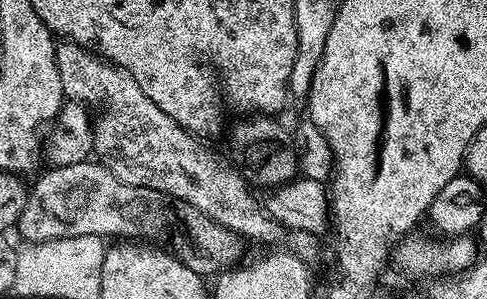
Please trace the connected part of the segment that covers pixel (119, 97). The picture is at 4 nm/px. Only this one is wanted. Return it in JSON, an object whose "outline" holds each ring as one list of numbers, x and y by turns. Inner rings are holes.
{"outline":[[67,39,55,42,55,53,58,76,67,100,104,101,105,117,97,116,94,121,94,153,101,164,116,173,119,181,160,191,173,202,202,211,240,238,268,245,264,247,279,246,280,236,284,235,283,248,305,263,312,263,316,257,317,234,279,225,265,212,258,197,256,201,252,194,255,192,239,172,231,164,216,165,215,159,208,157,207,151,200,146,203,144,174,123,162,107,146,99,146,95,142,95,142,87,138,87,126,71]]}

